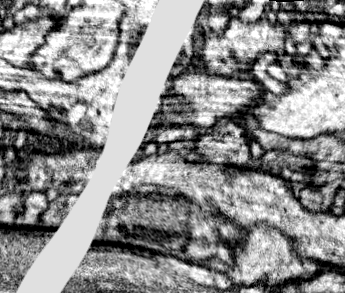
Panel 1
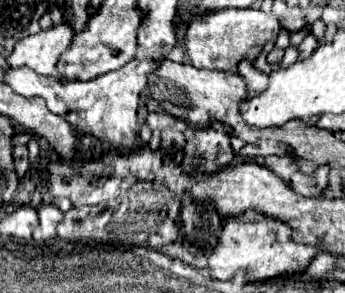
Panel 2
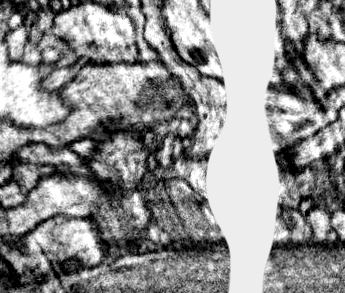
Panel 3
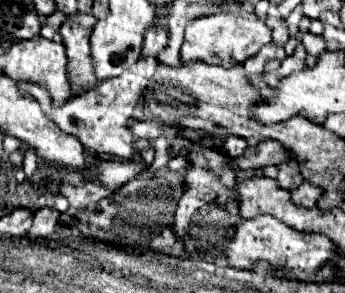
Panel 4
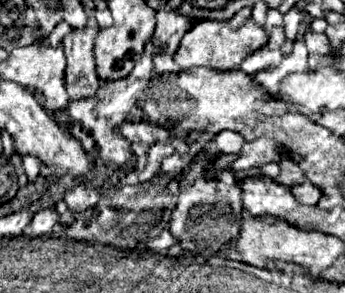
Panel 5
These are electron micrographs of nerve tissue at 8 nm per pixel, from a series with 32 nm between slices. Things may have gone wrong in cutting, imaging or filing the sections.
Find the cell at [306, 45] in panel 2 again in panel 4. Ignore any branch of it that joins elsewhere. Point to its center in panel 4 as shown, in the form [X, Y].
[315, 45]

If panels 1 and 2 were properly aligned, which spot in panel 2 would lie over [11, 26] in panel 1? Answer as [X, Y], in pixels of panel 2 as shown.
[36, 29]

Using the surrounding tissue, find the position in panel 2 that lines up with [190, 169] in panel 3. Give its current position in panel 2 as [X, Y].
[131, 167]

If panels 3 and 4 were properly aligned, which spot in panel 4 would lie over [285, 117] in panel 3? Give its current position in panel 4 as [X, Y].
[87, 114]

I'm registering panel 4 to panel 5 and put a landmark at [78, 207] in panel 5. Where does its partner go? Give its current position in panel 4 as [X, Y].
[78, 205]

